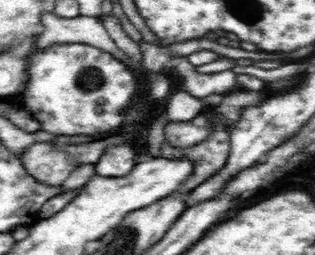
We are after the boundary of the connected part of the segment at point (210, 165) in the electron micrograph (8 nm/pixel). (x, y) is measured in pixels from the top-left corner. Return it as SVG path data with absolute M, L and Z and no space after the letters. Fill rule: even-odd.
M218 128L204 142L186 148L174 147L168 143L168 139L164 139L159 151L162 158L190 157L190 159L196 161L194 172L190 176L194 180L190 180L190 184L188 182L182 182L186 186L182 190L188 192L188 190L194 190L196 186L202 184L208 177L214 176L226 164L231 151L231 136L223 128ZM220 129L222 129L222 132L219 132Z

